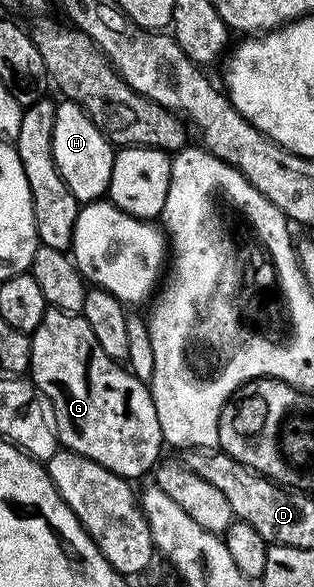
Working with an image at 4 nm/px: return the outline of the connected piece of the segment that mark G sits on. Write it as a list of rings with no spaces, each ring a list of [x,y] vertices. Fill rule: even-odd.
[[[47,307],[40,325],[30,335],[28,375],[53,406],[58,441],[65,450],[80,453],[131,481],[138,481],[141,475],[149,471],[151,474],[155,470],[156,464],[163,458],[164,444],[160,417],[156,417],[156,405],[152,401],[149,386],[136,378],[123,364],[110,359],[104,349],[100,349],[100,341],[96,341],[92,325],[88,325],[81,313]]]

